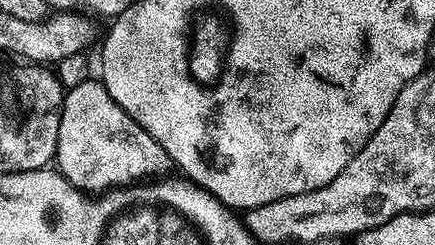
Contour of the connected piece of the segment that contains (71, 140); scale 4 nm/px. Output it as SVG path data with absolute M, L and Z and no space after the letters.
M99 79L64 92L54 164L69 184L91 195L154 178L172 168L165 147L117 104Z

